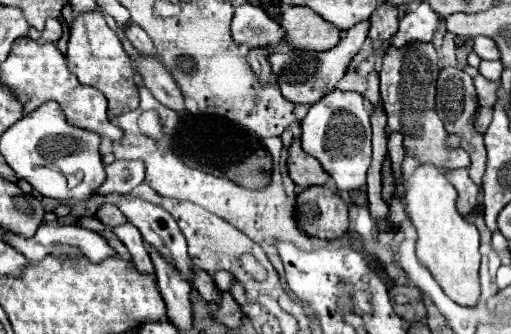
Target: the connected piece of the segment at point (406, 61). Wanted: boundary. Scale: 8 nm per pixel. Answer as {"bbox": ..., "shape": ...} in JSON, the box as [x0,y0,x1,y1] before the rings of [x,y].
{"bbox":[380,42,470,170],"shape":[[[410,42],[402,48],[388,46],[380,70],[380,94],[388,114],[388,130],[400,130],[404,136],[404,148],[418,156],[420,162],[432,162],[434,166],[448,170],[466,168],[470,164],[468,152],[464,148],[446,150],[446,130],[434,112],[438,72],[438,56],[432,42]]]}

